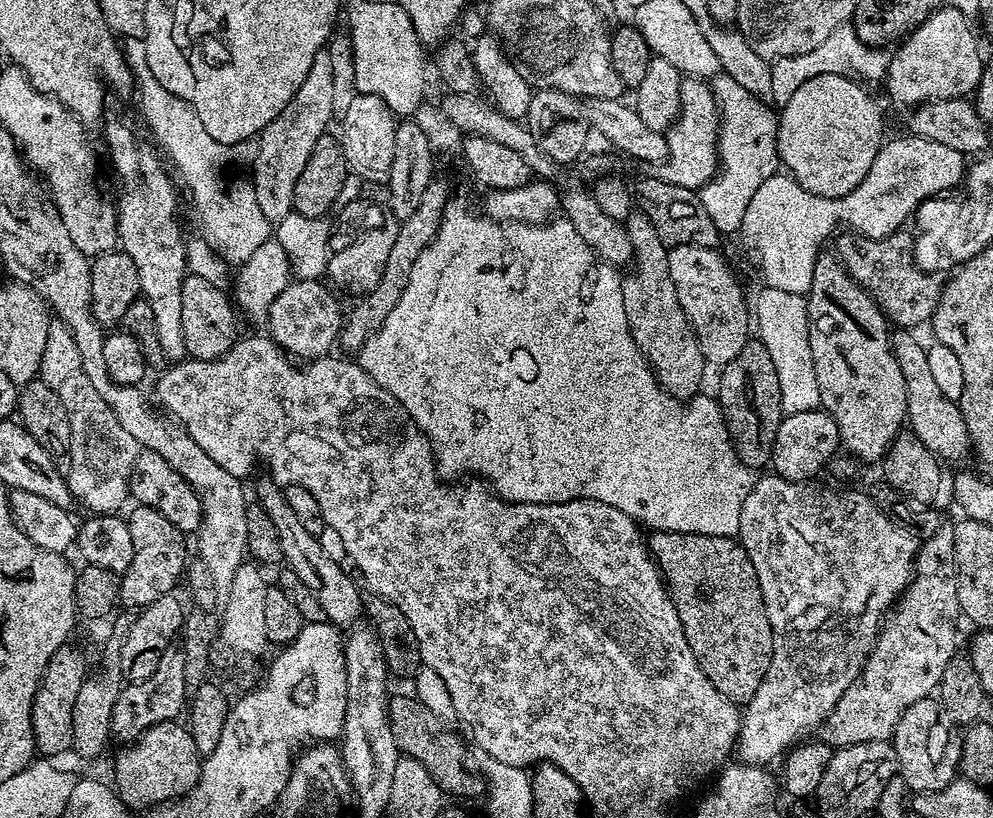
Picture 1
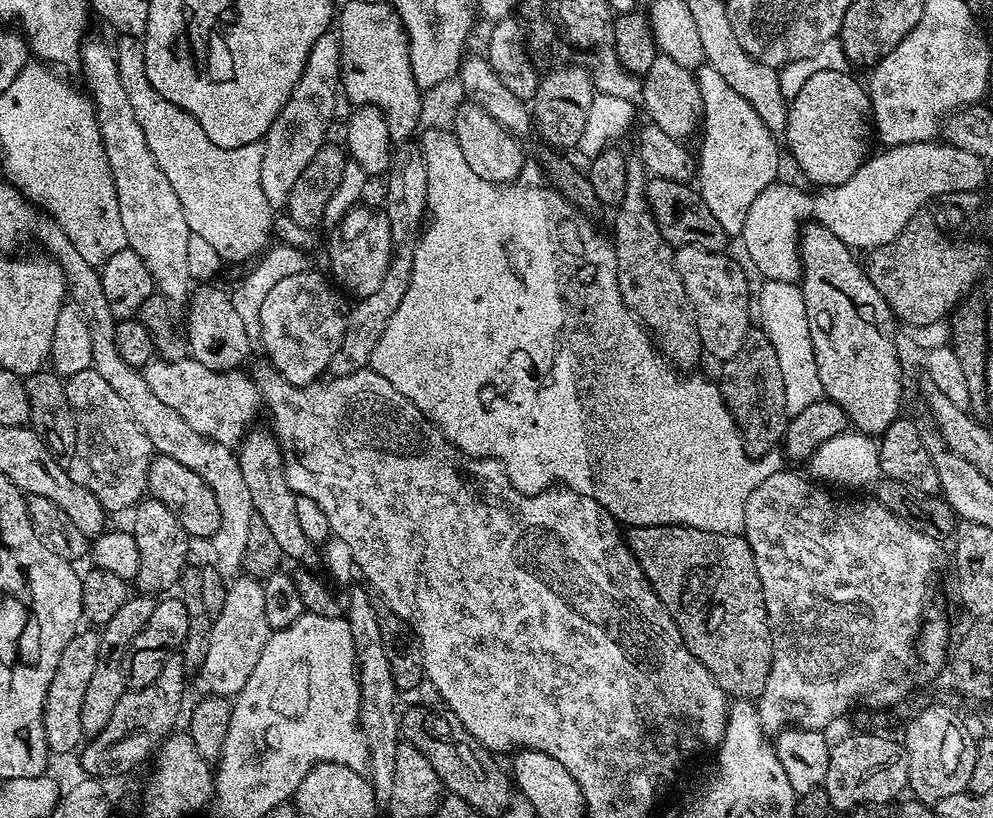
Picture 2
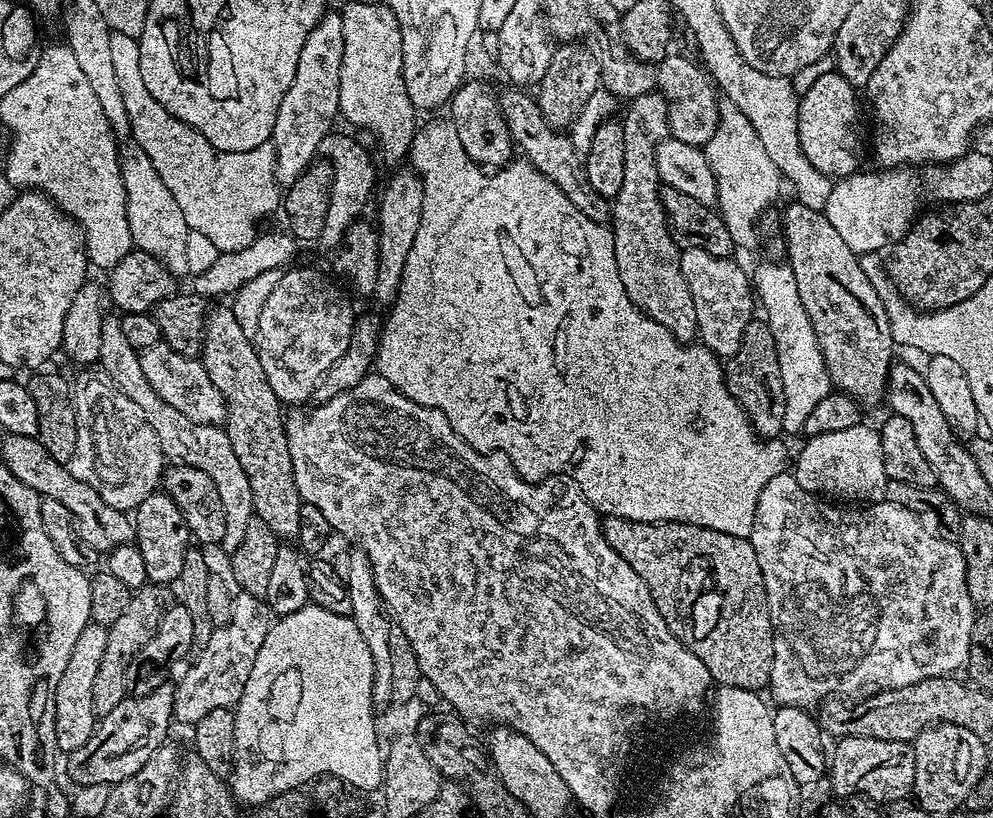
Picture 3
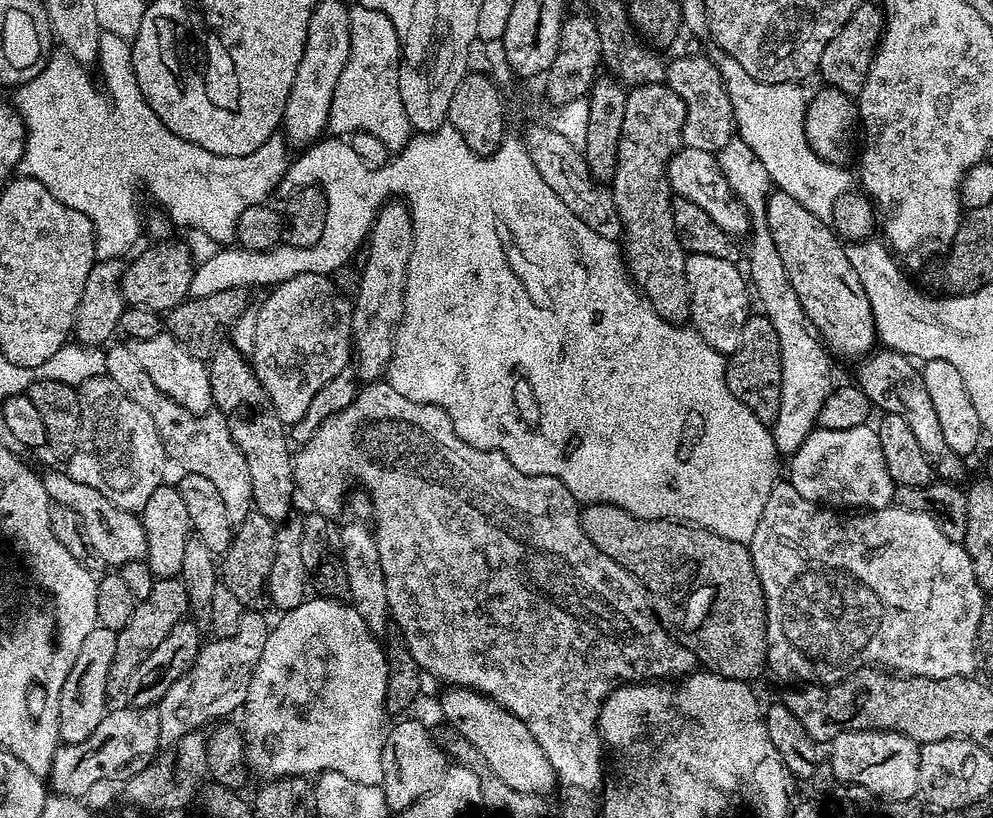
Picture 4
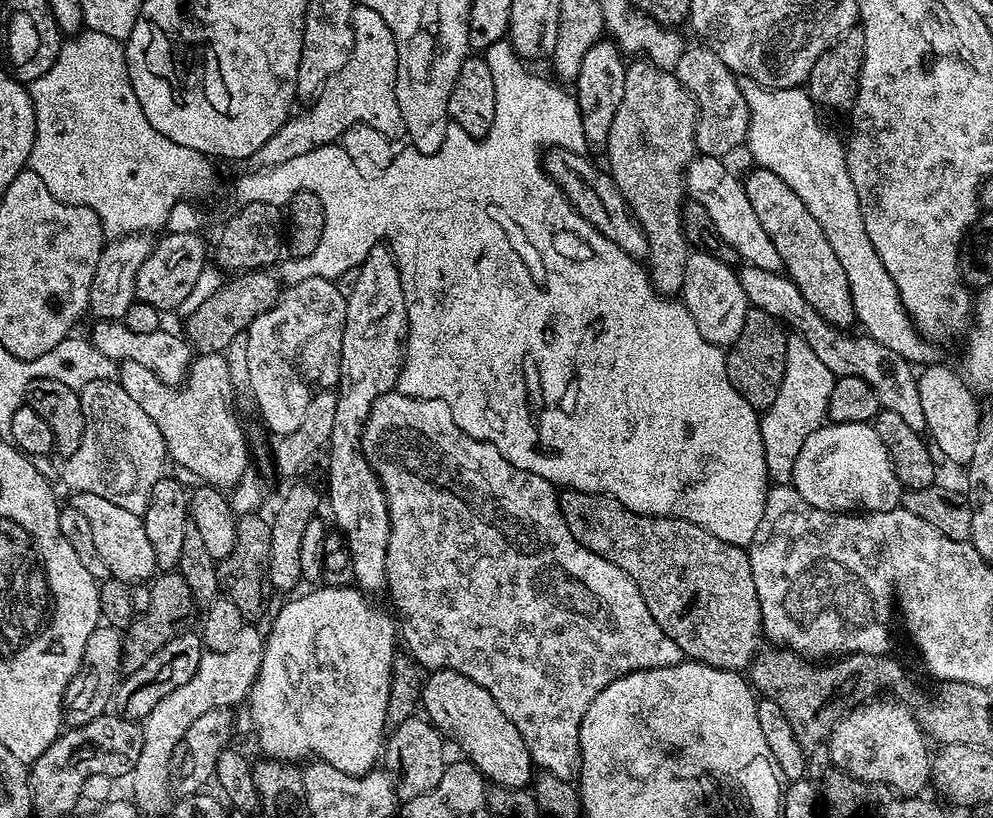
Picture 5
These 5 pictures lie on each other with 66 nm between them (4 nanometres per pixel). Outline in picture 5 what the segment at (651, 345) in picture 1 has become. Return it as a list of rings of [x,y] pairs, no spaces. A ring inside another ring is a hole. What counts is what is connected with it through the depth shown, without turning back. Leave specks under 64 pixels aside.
[[[636,58],[626,67],[626,90],[622,90],[622,103],[614,123],[610,126],[607,171],[611,172],[622,198],[630,206],[634,218],[642,226],[648,243],[646,271],[657,293],[669,298],[683,289],[686,274],[686,258],[690,251],[688,239],[682,230],[682,210],[686,203],[685,168],[697,155],[696,151],[696,100],[678,82],[675,74],[654,66],[646,58]]]

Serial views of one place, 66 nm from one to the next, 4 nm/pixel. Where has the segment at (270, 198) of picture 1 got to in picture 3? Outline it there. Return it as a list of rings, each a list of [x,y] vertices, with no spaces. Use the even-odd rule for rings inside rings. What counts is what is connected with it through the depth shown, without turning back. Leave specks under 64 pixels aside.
[[[325,11],[324,16],[310,30],[302,45],[302,55],[298,58],[298,70],[282,106],[278,106],[278,118],[272,131],[272,145],[276,151],[276,183],[287,186],[295,182],[317,159],[322,138],[326,138],[334,128],[332,123],[340,116],[338,86],[342,74],[342,18],[340,12]]]

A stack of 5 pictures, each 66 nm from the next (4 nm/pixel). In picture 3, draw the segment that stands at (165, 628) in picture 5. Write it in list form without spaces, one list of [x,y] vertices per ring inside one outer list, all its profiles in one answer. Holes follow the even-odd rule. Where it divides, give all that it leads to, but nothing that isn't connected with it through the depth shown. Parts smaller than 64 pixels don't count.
[[[147,583],[142,588],[133,591],[126,610],[122,610],[121,616],[107,625],[106,651],[102,653],[102,666],[98,666],[98,674],[94,678],[94,710],[97,717],[110,714],[118,702],[122,702],[129,695],[128,691],[128,667],[132,665],[132,659],[140,652],[150,638],[154,638],[154,630],[158,630],[158,622],[162,622],[162,614],[174,602],[171,587],[167,584]]]

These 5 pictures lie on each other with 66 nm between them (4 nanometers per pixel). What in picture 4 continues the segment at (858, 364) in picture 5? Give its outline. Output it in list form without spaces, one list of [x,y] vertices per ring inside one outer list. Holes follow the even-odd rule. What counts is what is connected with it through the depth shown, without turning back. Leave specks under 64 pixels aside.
[[[881,347],[863,357],[856,368],[855,383],[859,384],[873,405],[881,413],[902,414],[902,419],[910,426],[914,438],[918,438],[918,446],[934,465],[934,472],[941,481],[956,482],[964,472],[965,461],[950,446],[946,446],[946,438],[942,434],[942,426],[938,423],[938,414],[930,402],[930,394],[926,390],[926,382],[922,382],[920,368],[909,357],[890,348]]]

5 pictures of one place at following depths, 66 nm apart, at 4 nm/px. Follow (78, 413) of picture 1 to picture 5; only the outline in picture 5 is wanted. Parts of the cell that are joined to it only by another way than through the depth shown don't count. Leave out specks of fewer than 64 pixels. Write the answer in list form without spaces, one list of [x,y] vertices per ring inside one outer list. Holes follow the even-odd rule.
[[[116,380],[86,382],[79,394],[84,404],[84,433],[82,446],[63,461],[65,486],[72,488],[73,493],[98,494],[122,506],[122,510],[143,513],[150,502],[154,482],[166,472],[164,460],[168,447],[158,426],[154,426],[150,414],[146,414]]]

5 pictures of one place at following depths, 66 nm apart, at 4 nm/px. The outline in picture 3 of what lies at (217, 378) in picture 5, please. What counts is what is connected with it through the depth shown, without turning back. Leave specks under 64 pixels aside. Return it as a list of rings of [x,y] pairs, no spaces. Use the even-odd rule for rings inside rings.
[[[116,314],[105,315],[102,322],[102,350],[100,351],[99,367],[104,367],[103,375],[114,385],[154,426],[154,434],[158,434],[158,442],[162,446],[165,457],[169,461],[194,466],[198,470],[210,474],[214,478],[214,486],[218,486],[218,495],[222,498],[222,506],[226,506],[226,534],[222,545],[223,551],[232,554],[246,535],[246,526],[252,516],[252,495],[250,482],[246,479],[246,470],[238,466],[238,458],[234,454],[234,446],[230,446],[230,438],[223,427],[214,424],[195,424],[182,410],[174,410],[170,402],[162,402],[158,394],[146,382],[146,374],[142,374],[140,365],[140,352],[126,342],[122,334],[120,316]]]

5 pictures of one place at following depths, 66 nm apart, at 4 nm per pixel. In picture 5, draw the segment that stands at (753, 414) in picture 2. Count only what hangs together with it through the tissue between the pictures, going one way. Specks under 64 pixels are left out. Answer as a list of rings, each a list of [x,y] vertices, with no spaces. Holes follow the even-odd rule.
[[[749,307],[746,314],[746,326],[742,326],[742,334],[738,334],[738,342],[727,349],[728,377],[738,390],[741,401],[751,408],[763,410],[769,408],[778,398],[778,390],[782,386],[782,378],[786,374],[786,350],[789,333],[784,332],[785,325],[775,320],[766,310]]]

